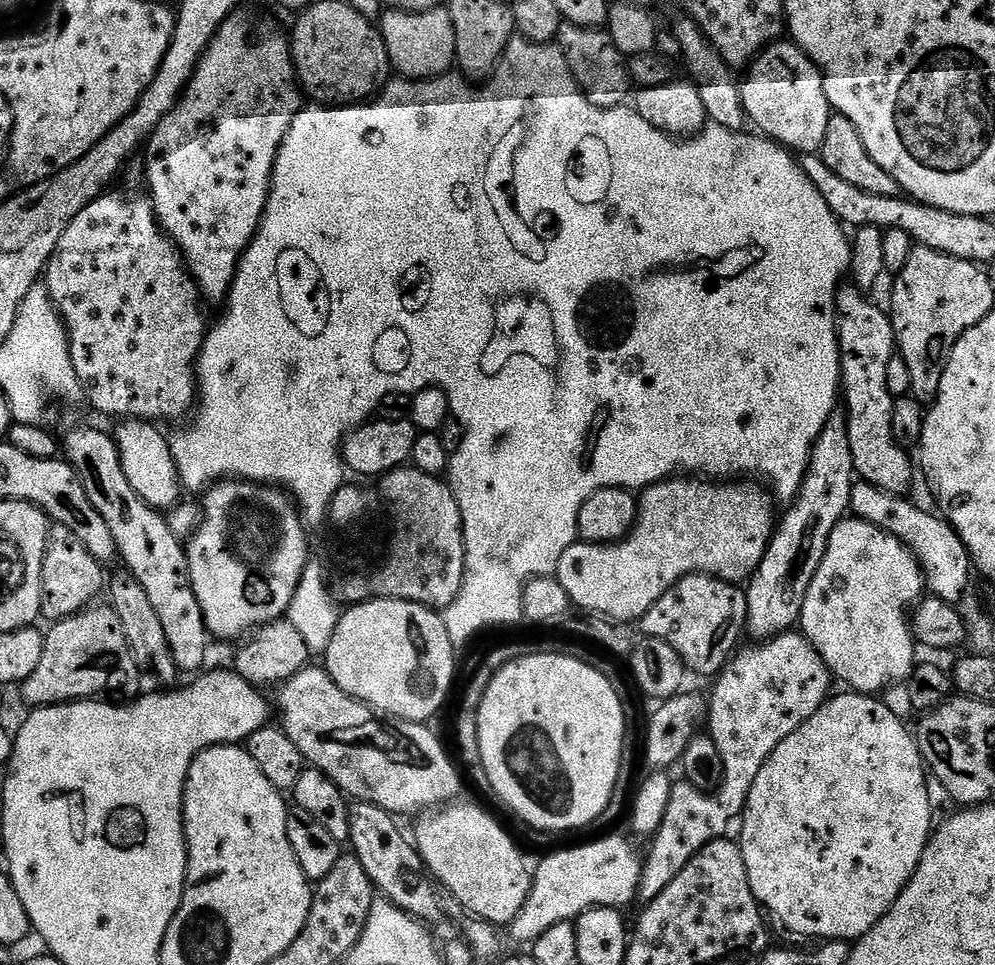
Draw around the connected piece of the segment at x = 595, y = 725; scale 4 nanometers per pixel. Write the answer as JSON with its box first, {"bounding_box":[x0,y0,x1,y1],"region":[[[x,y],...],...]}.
{"bounding_box":[478,650,624,832],"region":[[[547,650],[533,651],[530,656],[523,656],[504,664],[494,674],[494,678],[486,686],[478,706],[478,746],[480,747],[480,768],[488,775],[488,784],[496,791],[496,796],[517,816],[525,820],[532,828],[541,828],[544,832],[568,832],[571,828],[584,828],[595,825],[606,810],[610,798],[614,794],[614,786],[618,782],[618,766],[622,762],[622,746],[624,745],[624,707],[614,690],[614,686],[594,666],[582,662],[578,658],[570,658],[562,654],[554,654]]]}

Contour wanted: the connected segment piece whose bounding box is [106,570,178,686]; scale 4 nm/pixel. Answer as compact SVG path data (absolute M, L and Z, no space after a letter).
M126 570L111 573L106 584L107 603L118 614L118 622L122 622L122 634L126 634L126 642L130 646L130 654L134 662L139 666L141 673L157 676L161 680L161 685L172 686L178 677L178 669L174 662L174 654L170 654L170 642L166 642L166 633L162 627L162 621L153 609L150 597L146 595L146 590L142 590L142 582L134 578Z

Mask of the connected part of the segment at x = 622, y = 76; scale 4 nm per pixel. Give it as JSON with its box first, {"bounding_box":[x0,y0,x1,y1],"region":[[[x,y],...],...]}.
{"bounding_box":[555,22,634,108],"region":[[[564,22],[561,23],[555,43],[563,52],[576,85],[584,91],[585,98],[591,104],[599,108],[618,108],[629,103],[634,85],[628,73],[628,57],[618,50],[618,46],[614,46],[614,38],[608,31]]]}

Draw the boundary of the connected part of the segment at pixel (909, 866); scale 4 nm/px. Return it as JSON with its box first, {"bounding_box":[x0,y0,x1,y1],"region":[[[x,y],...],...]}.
{"bounding_box":[738,690,934,942],"region":[[[844,690],[841,696],[835,696],[825,700],[813,716],[806,718],[806,722],[802,722],[802,726],[798,726],[794,734],[790,734],[790,738],[782,741],[774,750],[774,754],[766,758],[762,770],[758,770],[758,778],[754,778],[754,786],[750,786],[748,800],[744,804],[744,829],[741,830],[740,836],[738,835],[738,843],[742,858],[746,858],[750,890],[761,906],[769,913],[772,911],[790,931],[797,932],[800,936],[821,936],[819,939],[824,942],[855,942],[888,913],[890,906],[910,882],[914,870],[918,870],[918,862],[926,850],[929,836],[934,831],[934,823],[932,824],[932,800],[928,797],[929,777],[926,775],[924,757],[920,755],[916,737],[908,728],[909,725],[890,714],[883,699],[875,695]]]}

